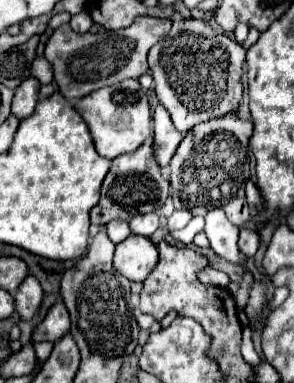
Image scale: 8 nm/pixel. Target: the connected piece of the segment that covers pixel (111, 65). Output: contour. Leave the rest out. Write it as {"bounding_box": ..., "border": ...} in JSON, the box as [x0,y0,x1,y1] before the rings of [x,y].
{"bounding_box":[44,17,170,101],"border":[[[138,17],[130,27],[118,31],[98,31],[98,33],[74,33],[66,23],[60,25],[46,43],[44,57],[54,69],[54,81],[58,91],[68,99],[76,101],[104,85],[114,85],[124,79],[138,79],[148,71],[146,55],[152,45],[156,45],[170,31],[170,21],[156,17]]]}

